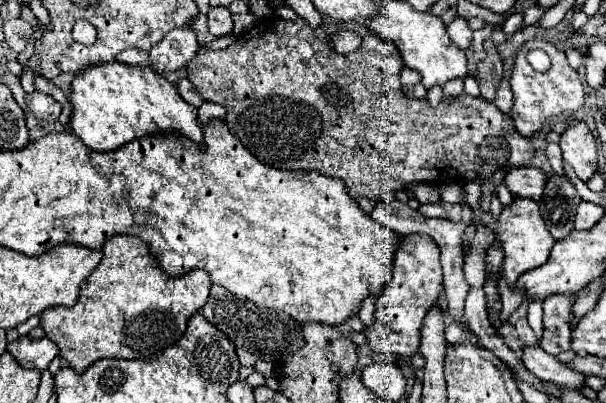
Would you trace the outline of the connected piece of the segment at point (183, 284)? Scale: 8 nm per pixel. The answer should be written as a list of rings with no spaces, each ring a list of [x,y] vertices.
[[[114,235],[104,243],[102,253],[104,257],[98,267],[80,285],[78,303],[74,307],[50,307],[40,315],[40,327],[46,337],[58,345],[60,357],[66,359],[76,373],[84,373],[94,361],[104,357],[142,359],[174,345],[184,335],[188,319],[204,307],[212,285],[208,271],[204,269],[192,269],[192,273],[184,273],[180,277],[164,275],[140,237]]]

